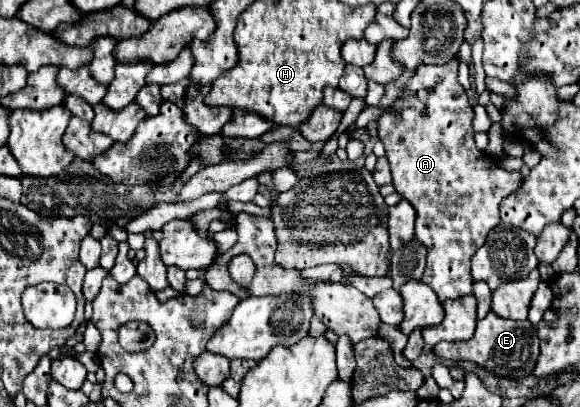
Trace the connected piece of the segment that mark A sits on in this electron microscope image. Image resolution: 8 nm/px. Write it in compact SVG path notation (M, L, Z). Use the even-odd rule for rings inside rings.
M458 60L446 62L442 66L420 66L414 78L406 84L402 96L394 104L392 112L378 118L378 136L386 148L386 158L392 170L392 184L396 192L408 200L416 210L416 238L426 246L426 270L420 282L430 284L438 300L460 298L472 294L470 258L484 244L488 232L500 224L498 206L512 194L520 182L520 172L506 172L484 156L474 144L472 130L472 106L468 102L466 90L456 80Z

